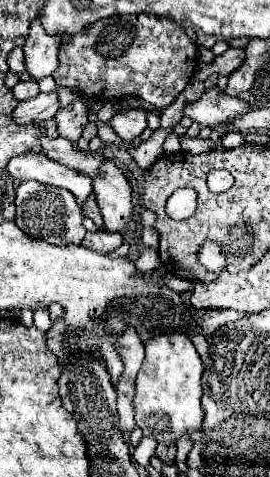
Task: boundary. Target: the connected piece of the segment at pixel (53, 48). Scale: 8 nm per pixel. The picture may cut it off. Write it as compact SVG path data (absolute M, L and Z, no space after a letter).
M37 17L31 23L29 29L29 37L23 45L25 51L25 65L27 65L27 73L37 81L45 75L53 75L53 71L57 69L57 53L59 53L59 45L61 45L61 35L49 35L43 25L41 19Z

